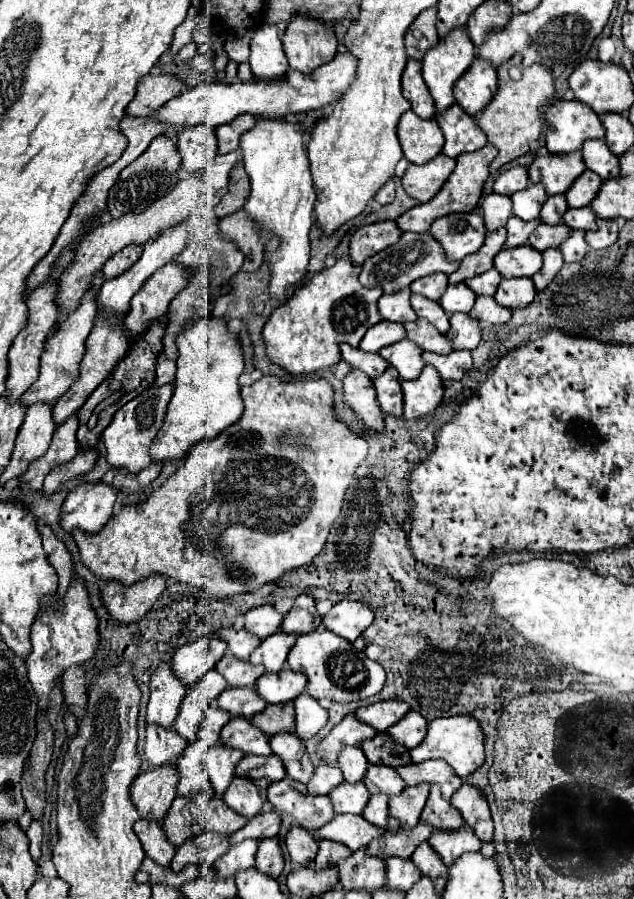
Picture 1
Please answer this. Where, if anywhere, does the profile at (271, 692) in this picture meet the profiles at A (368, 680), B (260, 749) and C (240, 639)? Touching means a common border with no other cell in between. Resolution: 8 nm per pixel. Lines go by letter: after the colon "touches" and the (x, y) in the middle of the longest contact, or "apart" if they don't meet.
A: touches (300, 673)
B: apart
C: apart

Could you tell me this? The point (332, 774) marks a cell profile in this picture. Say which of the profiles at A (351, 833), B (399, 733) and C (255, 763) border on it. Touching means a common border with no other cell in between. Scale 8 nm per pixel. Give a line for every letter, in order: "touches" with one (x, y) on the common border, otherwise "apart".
A: apart
B: apart
C: apart

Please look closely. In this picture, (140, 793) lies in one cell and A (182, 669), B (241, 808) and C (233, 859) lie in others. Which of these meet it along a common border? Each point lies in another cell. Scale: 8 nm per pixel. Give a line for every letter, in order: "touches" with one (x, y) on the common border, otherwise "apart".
A: apart
B: apart
C: apart

